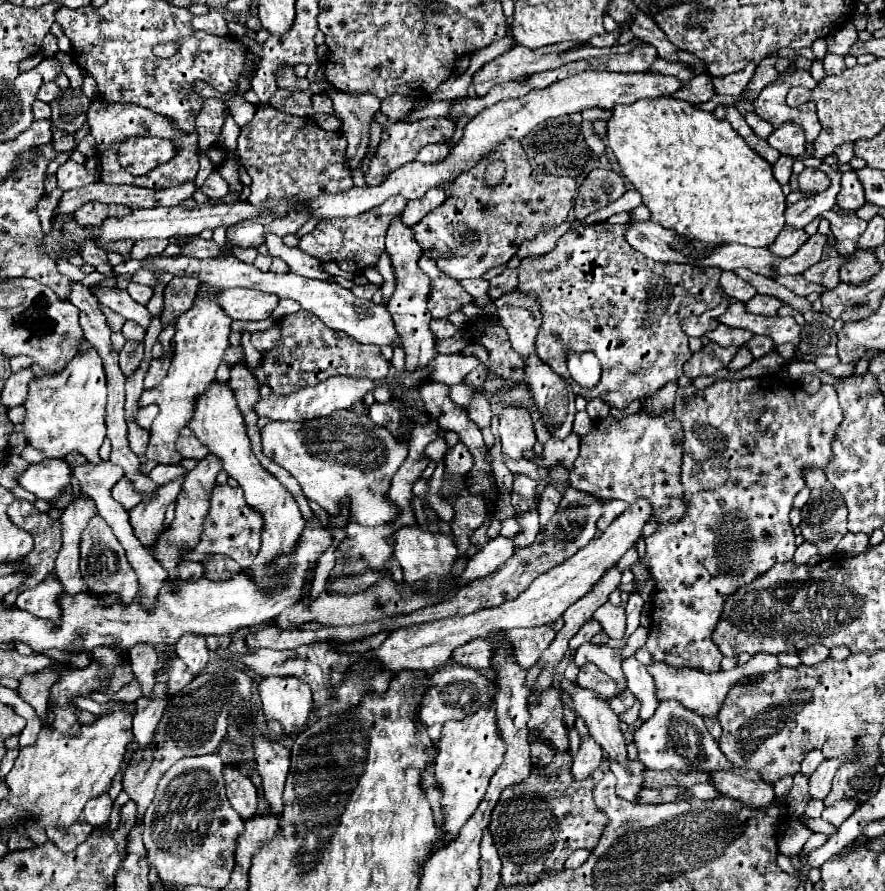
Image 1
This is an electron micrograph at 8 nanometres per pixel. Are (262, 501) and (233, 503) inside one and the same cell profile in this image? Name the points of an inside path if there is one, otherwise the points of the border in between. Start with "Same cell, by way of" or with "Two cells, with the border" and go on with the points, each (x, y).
Two cells, with the border (240, 487), (244, 491), (244, 500), (247, 500), (247, 503), (263, 516), (262, 541)

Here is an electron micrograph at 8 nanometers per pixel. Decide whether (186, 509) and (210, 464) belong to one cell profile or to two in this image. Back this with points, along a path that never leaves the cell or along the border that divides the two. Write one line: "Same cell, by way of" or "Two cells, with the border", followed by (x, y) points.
Same cell, by way of (192, 482)

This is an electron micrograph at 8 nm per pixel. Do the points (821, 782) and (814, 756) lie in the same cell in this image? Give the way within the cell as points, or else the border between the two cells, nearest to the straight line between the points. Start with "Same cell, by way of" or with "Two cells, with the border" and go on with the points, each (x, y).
Two cells, with the border (809, 778), (813, 774), (813, 771), (815, 771), (815, 769), (817, 769), (817, 767), (819, 767), (819, 765), (826, 758)

